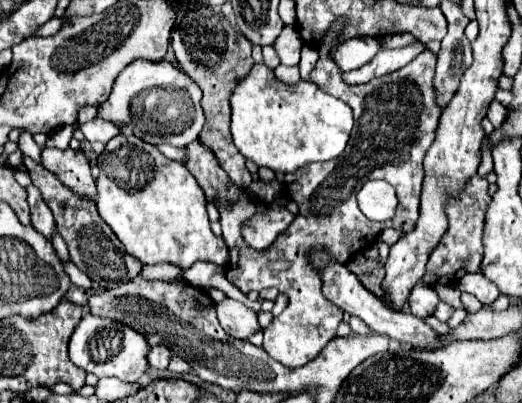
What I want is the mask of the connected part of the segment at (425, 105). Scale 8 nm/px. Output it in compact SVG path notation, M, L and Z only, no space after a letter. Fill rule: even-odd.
M326 39L324 45L320 47L320 61L316 63L316 67L310 73L310 79L316 81L316 85L320 89L324 89L326 93L342 99L344 103L348 103L354 111L354 129L348 141L348 147L344 149L344 153L338 159L332 161L324 161L318 163L308 163L300 169L296 169L296 173L288 173L284 175L284 191L288 193L288 197L298 205L298 215L294 217L292 225L280 233L276 237L276 241L264 249L264 251L254 251L242 238L241 228L244 219L250 219L250 215L254 215L256 211L256 199L246 191L240 201L236 205L228 205L226 203L226 183L228 183L228 175L224 173L224 169L218 167L216 155L204 147L200 141L194 141L192 145L186 147L188 153L188 163L186 167L194 173L196 181L200 183L200 187L204 189L206 197L210 203L214 203L220 211L220 223L222 223L222 237L227 244L230 252L230 262L226 267L226 279L236 285L244 295L248 295L254 289L264 289L264 287L276 287L280 293L288 295L288 307L282 311L282 315L278 315L276 319L272 319L272 323L264 329L264 349L268 351L270 357L274 357L276 361L280 361L286 367L302 367L308 361L312 361L320 349L324 349L324 345L336 337L336 327L342 321L342 311L336 309L336 305L332 305L320 291L320 273L316 273L316 267L310 263L310 253L314 251L326 251L330 257L334 257L340 263L346 263L356 251L370 247L370 243L376 241L378 233L384 227L394 227L400 233L408 233L416 227L418 221L418 209L420 209L420 189L422 189L422 179L424 179L424 169L420 169L420 161L424 161L424 153L430 149L432 141L434 141L434 131L438 127L438 117L440 117L440 107L434 101L434 89L432 89L432 77L434 77L434 67L436 67L436 55L426 49L424 53L418 55L418 59L414 59L410 65L406 65L404 69L398 69L392 73L392 77L384 75L384 77L376 77L372 81L368 81L366 85L346 85L340 75L340 67L328 57L328 49L332 47L332 43ZM368 179L384 179L388 181L394 189L396 189L396 197L398 197L398 207L396 207L396 215L392 221L384 221L384 223L374 223L370 219L366 219L362 215L362 211L358 209L356 203L356 193L362 189L362 185ZM214 195L220 195L220 203L214 201Z

